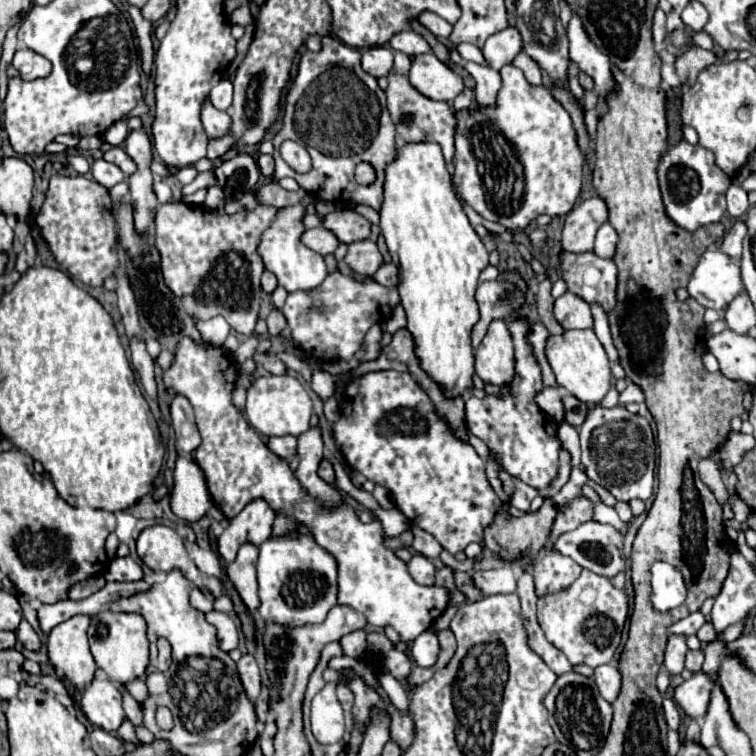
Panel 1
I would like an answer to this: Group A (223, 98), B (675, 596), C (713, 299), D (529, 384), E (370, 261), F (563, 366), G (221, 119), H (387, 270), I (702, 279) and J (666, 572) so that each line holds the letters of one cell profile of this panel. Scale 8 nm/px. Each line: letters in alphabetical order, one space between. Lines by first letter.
A
B J
C I
D
E
F
G
H

